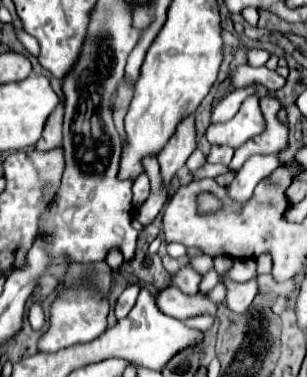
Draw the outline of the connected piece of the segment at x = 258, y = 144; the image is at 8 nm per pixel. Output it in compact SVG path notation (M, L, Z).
M267 93L265 97L261 97L261 107L267 107L267 129L235 151L235 157L229 165L231 169L239 169L253 153L279 155L281 151L287 149L287 129L277 121L277 111L281 103L273 93Z

